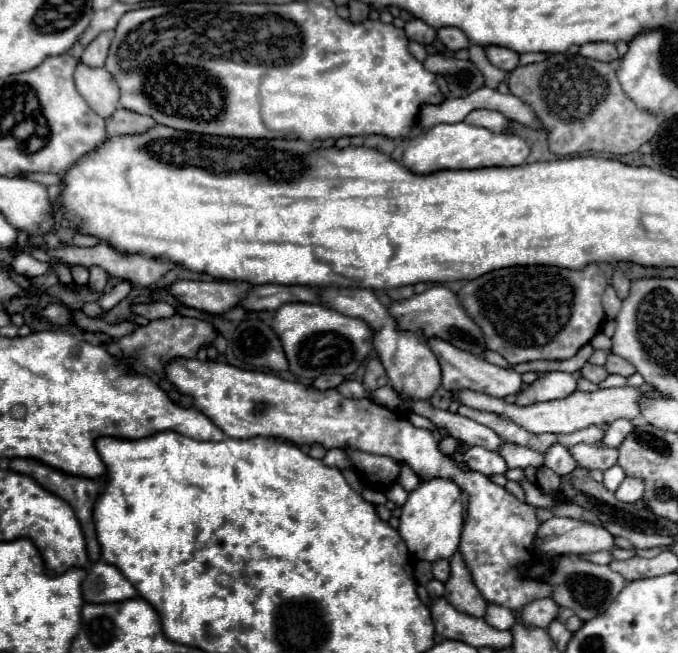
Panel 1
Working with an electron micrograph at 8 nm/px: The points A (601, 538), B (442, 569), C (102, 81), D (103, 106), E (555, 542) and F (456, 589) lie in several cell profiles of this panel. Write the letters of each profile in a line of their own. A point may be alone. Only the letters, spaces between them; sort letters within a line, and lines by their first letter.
A E
B
C D
F

